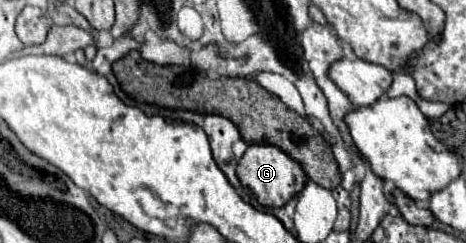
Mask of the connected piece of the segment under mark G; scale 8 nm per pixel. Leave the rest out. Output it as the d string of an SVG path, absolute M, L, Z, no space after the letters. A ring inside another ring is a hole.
M249 145L245 155L237 165L237 177L243 187L251 191L251 195L269 209L283 207L291 197L295 197L307 183L307 175L297 161L285 155L281 149L273 145Z

